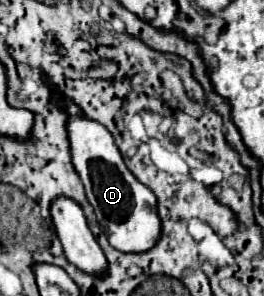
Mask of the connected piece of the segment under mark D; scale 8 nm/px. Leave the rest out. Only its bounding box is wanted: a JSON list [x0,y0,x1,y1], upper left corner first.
[43,76,161,252]

